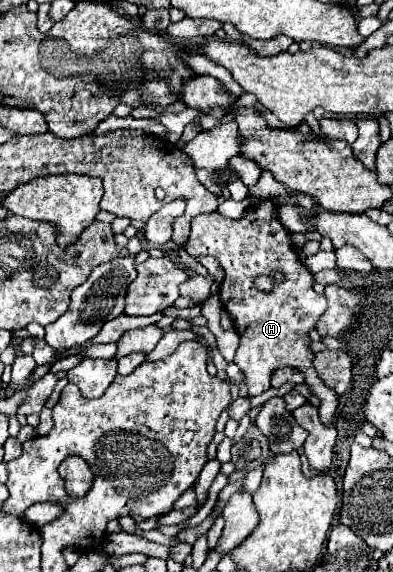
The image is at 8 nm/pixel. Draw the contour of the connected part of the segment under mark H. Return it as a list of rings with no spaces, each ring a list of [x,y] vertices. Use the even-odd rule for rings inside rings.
[[[261,200],[261,204],[247,210],[241,220],[231,220],[221,214],[205,214],[193,218],[191,236],[185,250],[193,258],[213,256],[225,270],[225,280],[221,284],[219,296],[225,310],[233,316],[235,330],[241,336],[241,344],[233,362],[241,368],[245,376],[249,396],[257,396],[269,390],[271,374],[277,368],[295,368],[303,372],[305,384],[311,394],[321,400],[321,422],[325,426],[331,426],[335,422],[335,410],[339,400],[337,394],[317,378],[317,372],[313,368],[315,354],[309,348],[309,330],[315,328],[319,316],[325,312],[327,300],[323,294],[317,294],[313,290],[313,276],[297,258],[289,238],[289,230],[277,220],[277,206],[273,204],[273,200]],[[277,270],[285,274],[285,282],[275,282],[273,292],[265,294],[255,288],[253,280],[259,274],[271,276]]]

